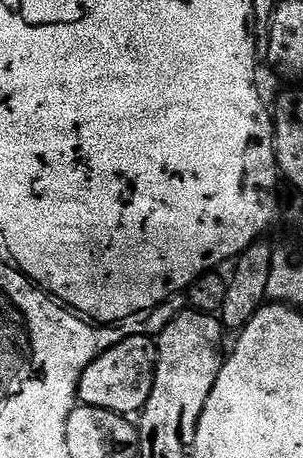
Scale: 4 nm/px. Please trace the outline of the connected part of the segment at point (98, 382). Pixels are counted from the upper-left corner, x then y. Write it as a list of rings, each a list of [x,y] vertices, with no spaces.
[[[131,335],[127,339],[122,338],[89,365],[80,379],[78,398],[84,405],[97,406],[116,413],[139,413],[154,389],[157,363],[157,342],[152,336]]]

